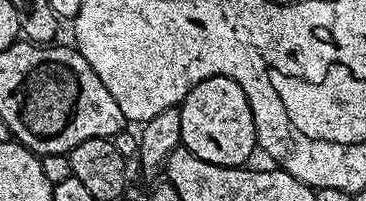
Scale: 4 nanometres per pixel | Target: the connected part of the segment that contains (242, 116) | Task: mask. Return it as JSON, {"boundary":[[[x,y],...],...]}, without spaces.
{"boundary":[[[213,76],[201,80],[183,99],[178,107],[181,116],[182,145],[209,164],[242,167],[251,153],[256,153],[255,121],[249,100],[233,80]]]}

